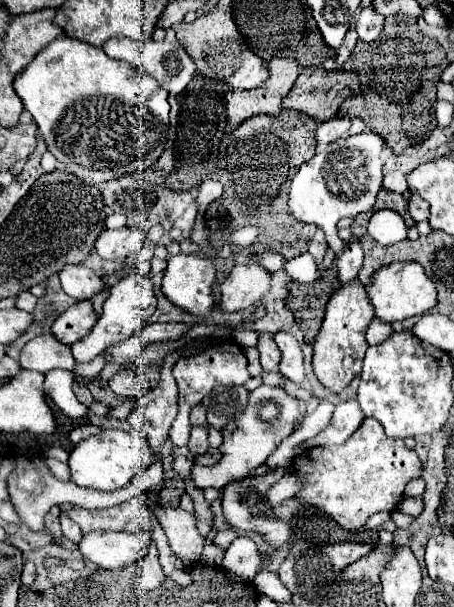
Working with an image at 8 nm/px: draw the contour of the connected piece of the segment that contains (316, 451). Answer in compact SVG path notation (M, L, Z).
M364 419L362 425L356 429L356 433L344 445L312 447L294 459L292 469L306 479L304 489L298 493L298 501L302 505L318 507L320 511L328 513L344 529L360 529L366 525L370 515L380 513L380 511L394 511L400 505L400 501L404 499L404 487L412 479L420 477L422 463L420 463L416 451L408 449L402 439L386 437L382 425L376 419Z

